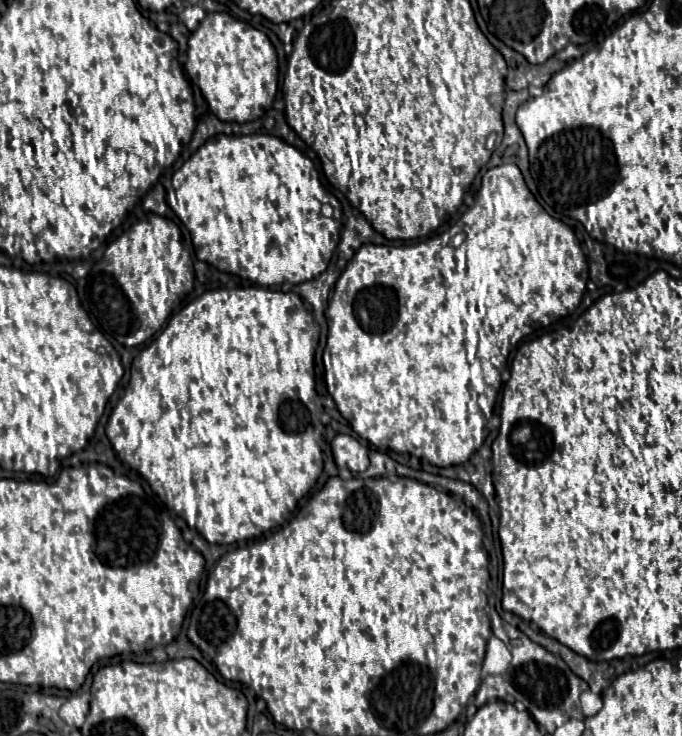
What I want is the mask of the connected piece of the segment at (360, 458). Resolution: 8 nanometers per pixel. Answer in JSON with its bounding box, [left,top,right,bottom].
[332,434,368,474]

